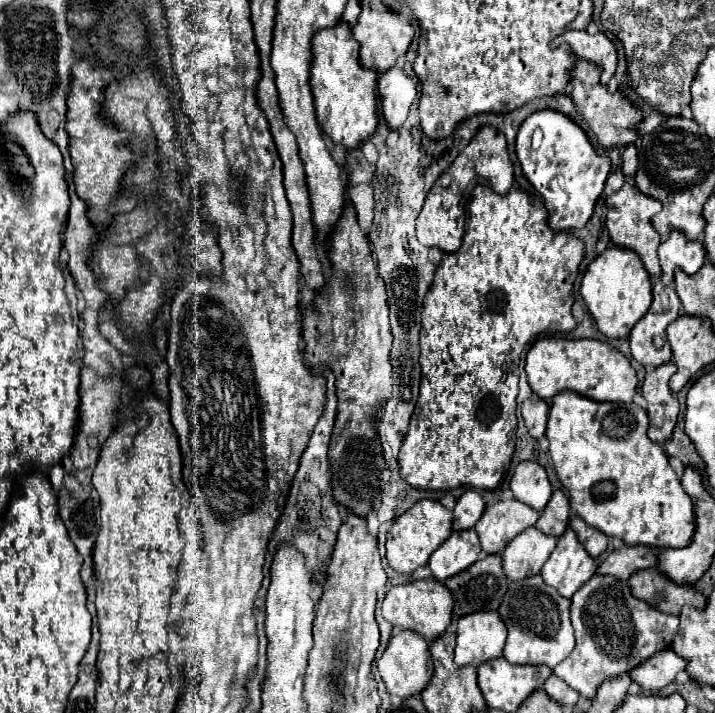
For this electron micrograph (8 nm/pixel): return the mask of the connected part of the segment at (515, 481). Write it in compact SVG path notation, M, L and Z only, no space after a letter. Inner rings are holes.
M533 460L517 464L515 474L511 478L511 490L519 502L531 506L537 512L541 512L551 498L551 484L547 472L541 464Z

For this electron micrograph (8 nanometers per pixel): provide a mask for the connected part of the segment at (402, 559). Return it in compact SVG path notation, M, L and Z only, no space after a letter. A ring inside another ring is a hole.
M419 500L407 512L397 516L387 532L387 562L389 562L389 566L401 574L411 574L415 568L425 566L429 556L435 552L435 548L439 548L453 532L451 520L453 520L453 512L437 500Z

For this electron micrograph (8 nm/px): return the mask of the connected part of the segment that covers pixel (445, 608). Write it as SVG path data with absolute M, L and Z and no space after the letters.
M433 576L393 586L383 600L383 616L389 624L409 628L421 634L425 640L433 640L435 636L441 636L447 630L447 626L451 624L451 612L453 612L453 596L449 588L445 588L445 584L435 580Z

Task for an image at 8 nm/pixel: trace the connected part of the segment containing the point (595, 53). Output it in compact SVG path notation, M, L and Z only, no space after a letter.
M569 30L561 38L571 46L575 56L603 68L601 84L609 82L609 78L615 74L615 68L617 68L617 50L603 32L597 32L595 36L591 36L585 30Z

